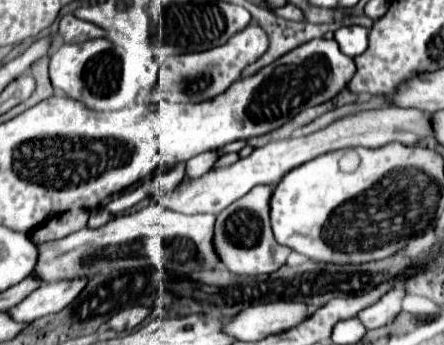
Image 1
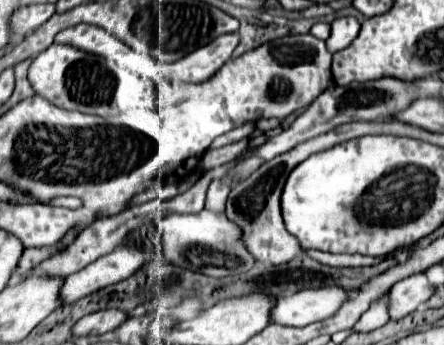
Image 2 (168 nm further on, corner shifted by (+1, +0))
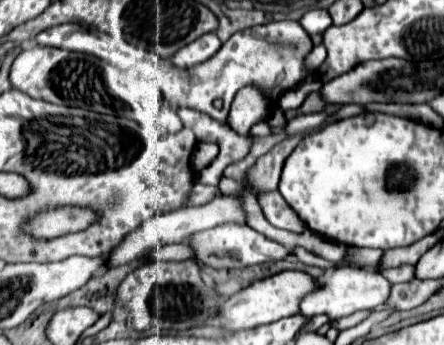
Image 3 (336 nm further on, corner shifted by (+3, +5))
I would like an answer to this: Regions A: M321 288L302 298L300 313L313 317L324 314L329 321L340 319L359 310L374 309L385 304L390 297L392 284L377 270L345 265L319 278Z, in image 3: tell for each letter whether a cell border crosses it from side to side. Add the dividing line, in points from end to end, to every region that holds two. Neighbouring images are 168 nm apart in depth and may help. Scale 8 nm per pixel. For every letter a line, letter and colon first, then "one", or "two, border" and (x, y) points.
A: one

